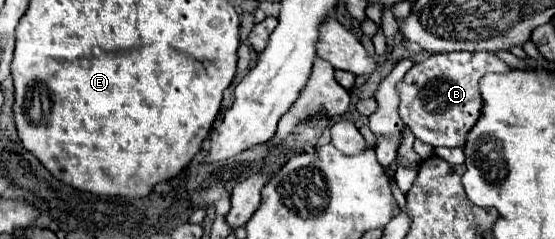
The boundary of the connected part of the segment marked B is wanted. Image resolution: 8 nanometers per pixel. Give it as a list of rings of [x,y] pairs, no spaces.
[[[445,52],[445,54],[437,54],[437,56],[429,56],[425,62],[415,64],[405,78],[397,84],[397,92],[401,96],[401,104],[399,104],[399,114],[403,118],[403,122],[409,126],[409,130],[415,134],[415,138],[431,144],[433,148],[437,146],[463,146],[465,144],[465,136],[467,132],[473,128],[473,124],[477,122],[479,114],[481,114],[481,94],[479,94],[479,80],[487,74],[487,72],[507,72],[511,70],[503,60],[499,60],[495,54],[491,52]]]

